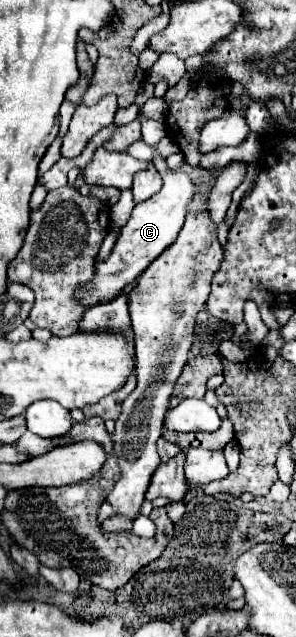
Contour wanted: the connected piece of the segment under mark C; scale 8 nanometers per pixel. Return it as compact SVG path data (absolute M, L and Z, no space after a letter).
M152 159L155 169L163 179L163 187L159 193L149 197L147 201L135 205L127 225L121 229L121 235L109 255L107 261L95 263L95 279L91 281L91 291L83 291L79 299L87 303L87 307L101 303L103 299L111 299L111 295L119 295L125 287L133 285L135 279L177 239L187 215L187 205L197 197L197 185L185 171L171 171L163 159Z

